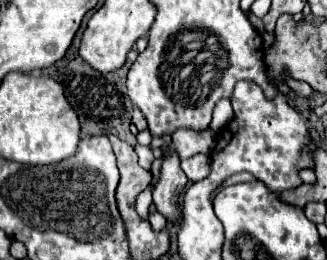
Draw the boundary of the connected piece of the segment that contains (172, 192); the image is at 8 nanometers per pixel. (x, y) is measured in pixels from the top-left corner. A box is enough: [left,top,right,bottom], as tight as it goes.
[154,150,186,222]

